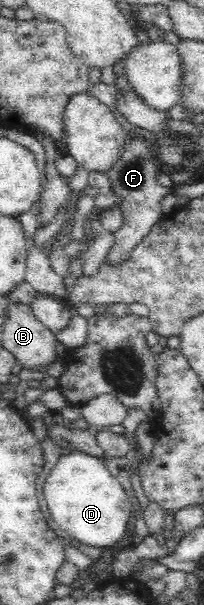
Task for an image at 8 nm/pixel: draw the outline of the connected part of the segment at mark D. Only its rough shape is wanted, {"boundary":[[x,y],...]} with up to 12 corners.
{"boundary":[[62,455],[44,484],[82,545],[126,537],[134,507],[101,459]]}

